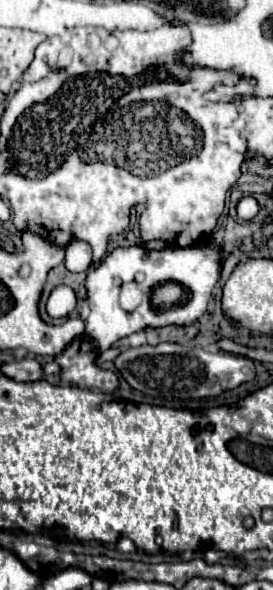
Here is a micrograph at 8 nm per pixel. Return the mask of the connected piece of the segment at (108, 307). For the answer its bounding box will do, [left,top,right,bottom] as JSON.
[86,246,220,352]

